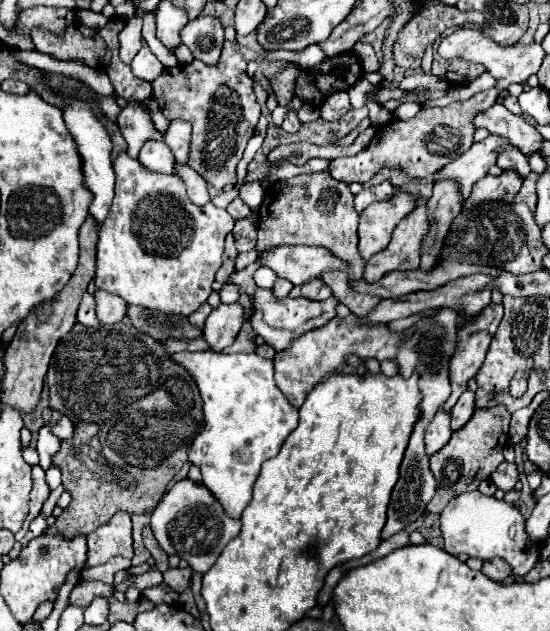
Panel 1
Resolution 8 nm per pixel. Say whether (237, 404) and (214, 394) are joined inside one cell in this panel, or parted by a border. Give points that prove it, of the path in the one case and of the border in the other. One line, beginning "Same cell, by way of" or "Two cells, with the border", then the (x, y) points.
Same cell, by way of (225, 400)

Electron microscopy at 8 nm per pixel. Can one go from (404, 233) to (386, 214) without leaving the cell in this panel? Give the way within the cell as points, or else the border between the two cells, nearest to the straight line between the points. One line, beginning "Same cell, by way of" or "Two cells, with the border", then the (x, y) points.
Two cells, with the border (365, 261), (368, 261), (368, 259), (372, 258), (372, 255), (379, 253), (387, 247), (398, 223), (417, 207)

